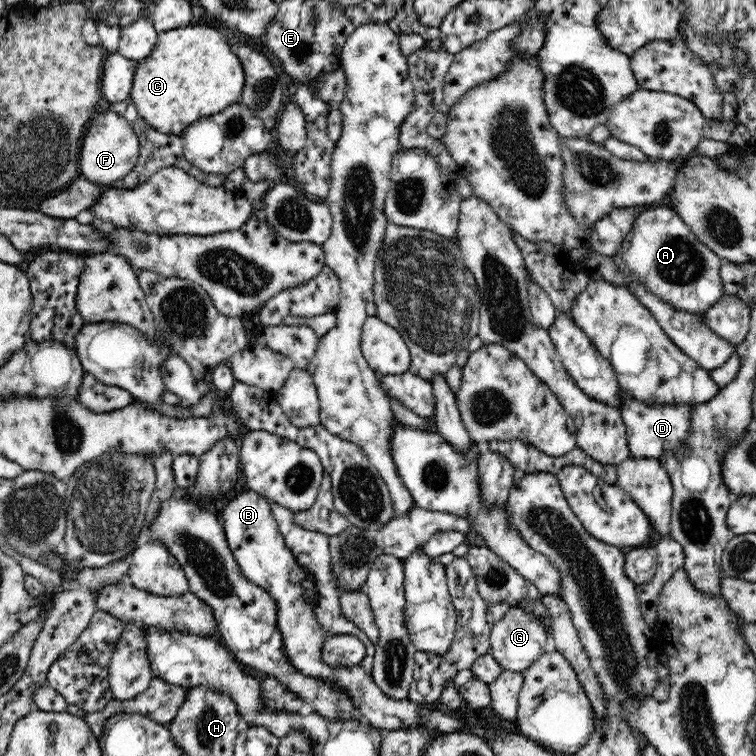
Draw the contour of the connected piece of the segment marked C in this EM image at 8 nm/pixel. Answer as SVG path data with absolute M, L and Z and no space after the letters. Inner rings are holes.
M188 26L159 33L152 53L136 64L131 99L154 129L179 136L193 122L241 102L244 68L228 40L214 28Z

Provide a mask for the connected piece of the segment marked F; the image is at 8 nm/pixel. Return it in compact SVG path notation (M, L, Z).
M108 109L102 114L96 114L90 122L90 128L83 136L78 166L80 166L79 174L84 176L80 178L96 182L97 185L119 185L128 172L136 166L140 154L138 135L132 125L117 112Z

